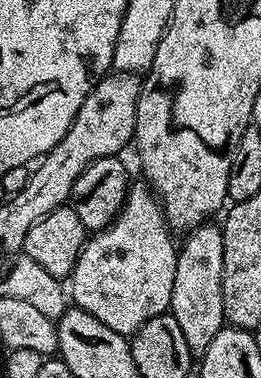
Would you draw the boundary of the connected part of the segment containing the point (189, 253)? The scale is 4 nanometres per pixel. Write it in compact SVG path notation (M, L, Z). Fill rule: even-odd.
M211 222L201 224L186 233L184 240L187 241L178 249L177 274L173 274L173 298L169 314L177 318L186 345L195 356L201 356L225 326L221 290L225 246L222 227L215 225L214 228L213 225Z

